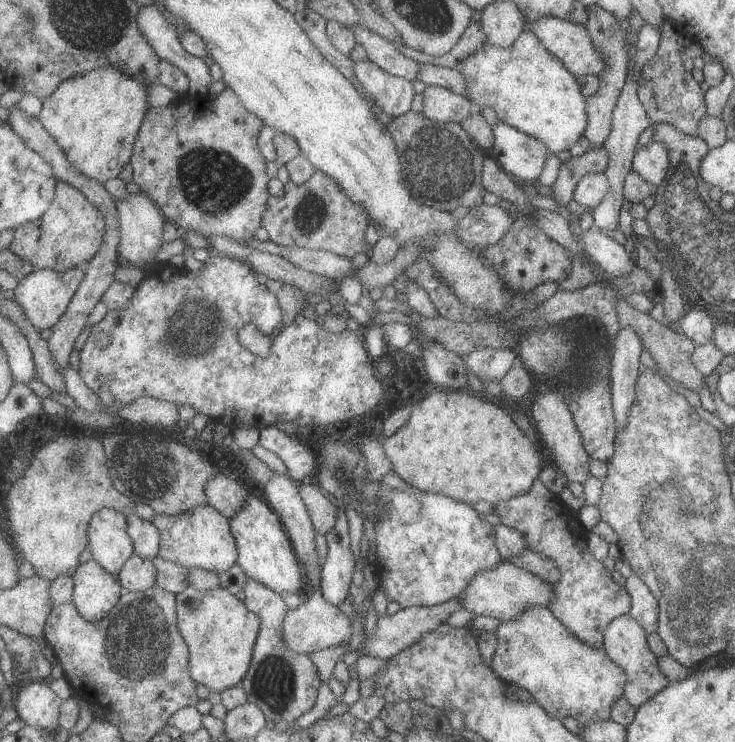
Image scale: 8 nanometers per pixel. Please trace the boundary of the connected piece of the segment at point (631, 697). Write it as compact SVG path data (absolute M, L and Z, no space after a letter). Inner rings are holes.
M625 614L615 618L604 631L604 650L608 656L626 673L627 679L624 685L623 696L626 700L638 708L661 690L666 688L669 678L660 670L659 658L652 652L647 641L647 632L635 618Z

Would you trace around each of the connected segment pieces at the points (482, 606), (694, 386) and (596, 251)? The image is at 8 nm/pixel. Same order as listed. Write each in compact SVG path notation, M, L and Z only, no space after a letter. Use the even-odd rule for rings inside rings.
M503 561L491 571L479 571L460 598L463 608L478 616L484 615L502 622L517 621L526 609L533 606L550 607L555 600L555 590L552 583L543 581L514 563Z
M650 316L648 328L634 328L634 332L668 378L694 392L699 393L704 388L706 377L691 359L696 344L684 333L674 331L664 322L658 322Z
M592 227L581 235L584 252L599 266L607 276L629 275L636 266L624 245L606 236L602 230Z

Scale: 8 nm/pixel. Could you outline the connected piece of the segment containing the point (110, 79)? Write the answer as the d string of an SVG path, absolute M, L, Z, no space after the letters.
M116 67L94 69L64 82L45 100L39 119L56 137L78 171L105 184L114 178L118 180L124 168L132 162L140 131L149 113L150 87Z

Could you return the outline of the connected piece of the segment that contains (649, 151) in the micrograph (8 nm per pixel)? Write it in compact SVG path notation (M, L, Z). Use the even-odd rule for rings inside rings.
M660 141L638 147L633 158L633 170L656 186L664 182L669 166L668 147Z

